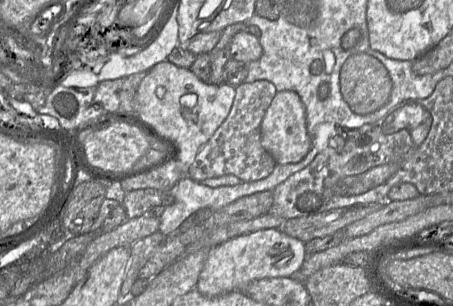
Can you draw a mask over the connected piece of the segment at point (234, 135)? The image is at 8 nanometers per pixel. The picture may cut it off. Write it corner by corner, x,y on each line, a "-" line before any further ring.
266,80
243,82
235,87
236,94
229,115
198,152
187,175
196,182
224,175
234,175
244,182
266,178
276,166
276,161
263,147
261,122
277,94
275,85

